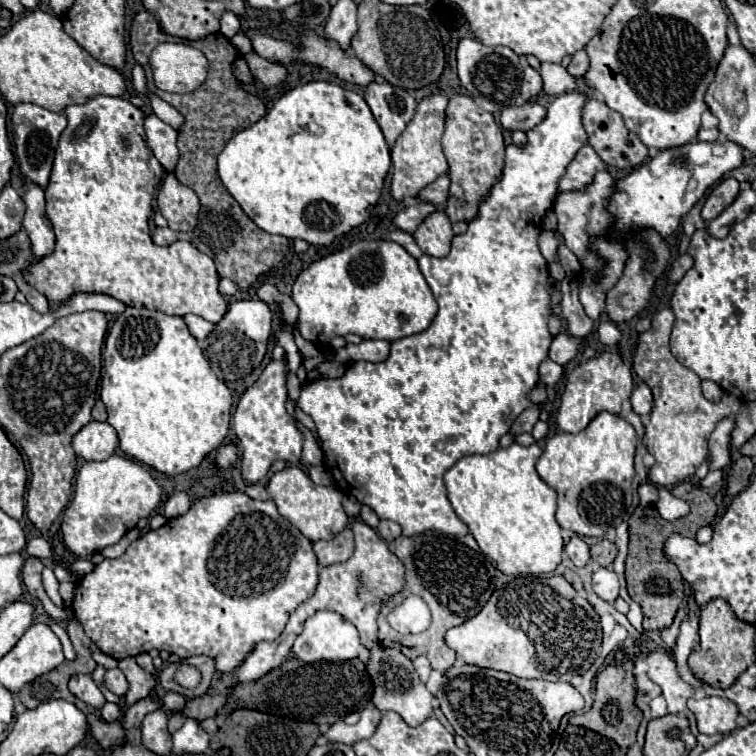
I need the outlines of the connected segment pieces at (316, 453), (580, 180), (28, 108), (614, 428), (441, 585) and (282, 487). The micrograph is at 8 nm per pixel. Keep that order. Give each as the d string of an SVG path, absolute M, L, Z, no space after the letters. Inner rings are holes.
M299 424L299 430L301 430L303 436L305 436L305 442L303 442L303 454L301 454L303 464L307 464L307 466L319 466L319 464L323 464L323 462L325 462L325 456L323 456L323 450L319 448L315 436L313 436L303 424Z
M585 144L575 158L571 160L571 164L567 166L567 172L563 174L563 178L559 178L559 192L579 192L585 190L585 186L589 186L595 178L595 174L599 170L607 170L607 164L595 154L595 150Z
M17 104L11 116L11 124L13 124L13 150L15 150L15 156L19 160L19 168L25 180L45 188L49 182L51 168L53 168L53 154L55 154L59 136L67 126L65 114L49 112L37 104Z
M599 412L585 430L579 434L559 432L547 440L541 458L537 460L539 476L557 490L557 522L581 536L605 536L611 528L619 526L631 506L631 482L635 476L633 458L637 450L637 434L633 426L617 414Z
M419 534L411 538L399 536L393 542L389 542L389 550L405 564L405 586L399 594L395 594L393 598L387 598L381 606L381 612L377 618L379 644L387 648L395 648L411 660L417 656L427 656L433 670L445 672L457 660L455 652L443 640L445 632L453 626L463 624L467 620L467 610L469 610L469 618L473 618L485 606L485 602L495 590L489 576L489 562L485 560L483 554L471 550L457 538L451 538L445 534ZM409 594L417 594L429 604L433 614L433 624L421 634L401 636L399 632L391 630L391 626L387 624L387 614Z
M287 466L279 472L275 472L267 484L267 492L269 492L271 500L277 504L279 514L283 518L287 518L293 526L297 526L301 530L301 534L307 536L311 542L333 538L335 532L341 532L349 522L349 518L341 506L343 492L337 486L313 484L311 478L299 466Z

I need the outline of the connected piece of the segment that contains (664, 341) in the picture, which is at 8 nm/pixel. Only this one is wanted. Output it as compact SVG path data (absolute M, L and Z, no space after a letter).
M671 308L657 312L651 320L651 328L639 336L637 352L633 358L633 370L643 382L649 384L655 400L651 420L645 426L645 446L655 458L655 464L649 470L649 480L659 488L671 488L693 476L707 458L707 440L717 422L725 416L737 414L739 410L739 398L733 394L725 394L719 404L709 402L701 392L701 378L675 360L669 350L669 334L673 322L675 316Z

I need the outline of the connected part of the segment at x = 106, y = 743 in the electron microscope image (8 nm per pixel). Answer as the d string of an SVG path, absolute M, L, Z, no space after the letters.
M81 708L83 712L87 712L87 720L91 726L91 734L101 742L103 748L115 748L115 746L123 746L125 742L125 730L121 726L121 722L101 722L93 712L89 712L87 708Z

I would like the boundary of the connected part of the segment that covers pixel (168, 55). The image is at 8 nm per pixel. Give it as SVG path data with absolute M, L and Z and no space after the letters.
M159 44L149 60L155 84L165 92L187 94L207 78L207 58L190 44Z

